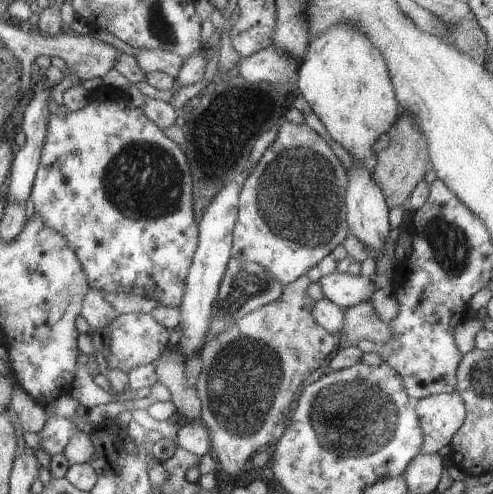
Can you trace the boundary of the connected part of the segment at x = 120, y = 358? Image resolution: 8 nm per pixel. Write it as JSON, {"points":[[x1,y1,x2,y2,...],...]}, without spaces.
{"points":[[126,313,119,314,110,324,110,357,107,368,120,370,127,373,131,368,138,365,154,363,160,353,166,348,170,333,150,313]]}

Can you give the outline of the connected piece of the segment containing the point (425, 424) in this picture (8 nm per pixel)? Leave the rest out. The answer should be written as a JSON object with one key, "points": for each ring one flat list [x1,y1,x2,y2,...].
{"points":[[458,391,453,393,440,393,439,395,430,395,416,402,416,408,424,440,421,448,422,453,438,453,441,448,451,444,452,437,458,432,458,429,464,424,466,416,466,407]]}

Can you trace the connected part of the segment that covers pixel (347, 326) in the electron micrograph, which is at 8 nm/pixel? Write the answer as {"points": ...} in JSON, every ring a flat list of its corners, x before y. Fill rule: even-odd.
{"points":[[370,301,342,309,342,312,342,330,335,334,339,345,356,346,358,341,385,343,391,337,387,323,375,315]]}

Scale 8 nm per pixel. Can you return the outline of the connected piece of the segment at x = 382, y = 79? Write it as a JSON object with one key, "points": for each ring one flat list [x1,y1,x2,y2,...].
{"points":[[342,23,330,27,319,37,314,37,306,48,306,54,299,70,298,91,309,102,311,110,326,127,327,138,334,140,347,150,356,161,368,168,375,166,377,153,374,143,387,134,399,119,402,108,399,105,395,88,382,53,364,33,352,23]]}

